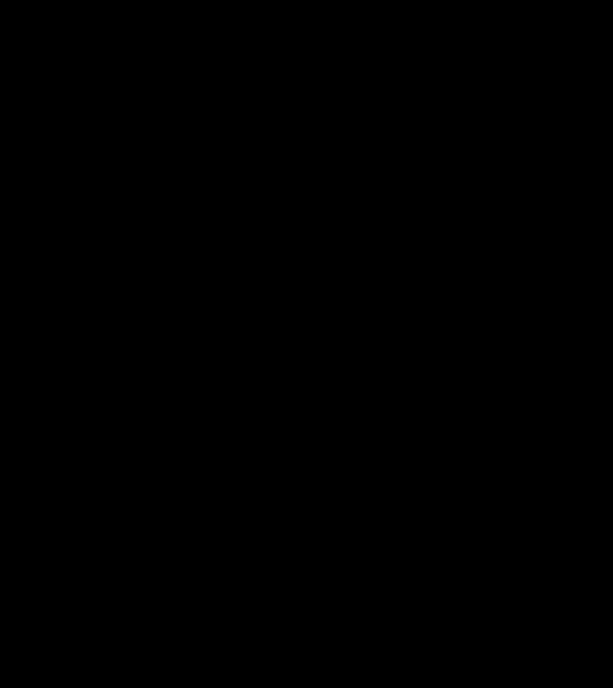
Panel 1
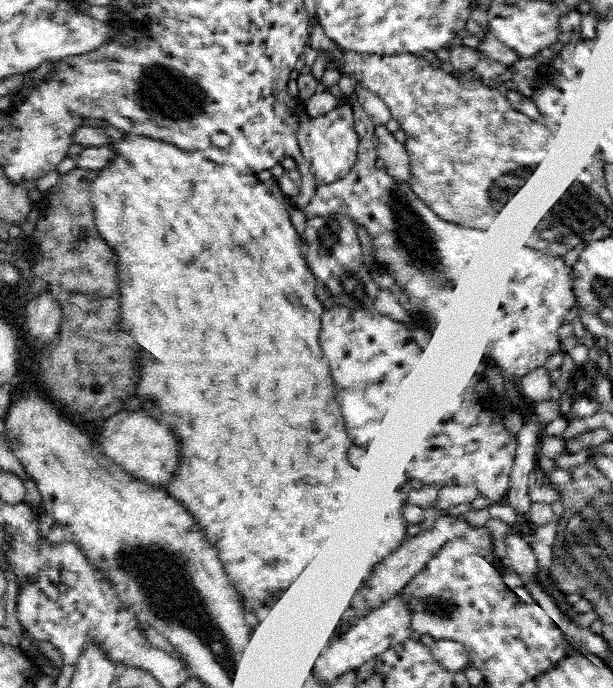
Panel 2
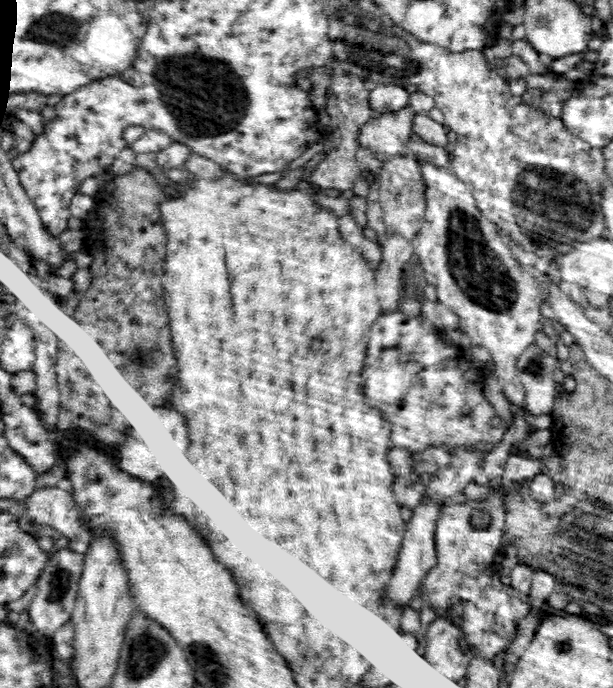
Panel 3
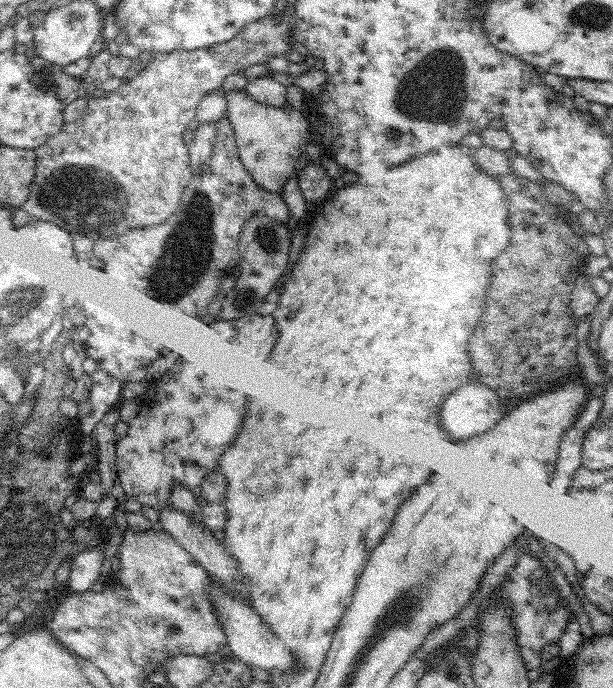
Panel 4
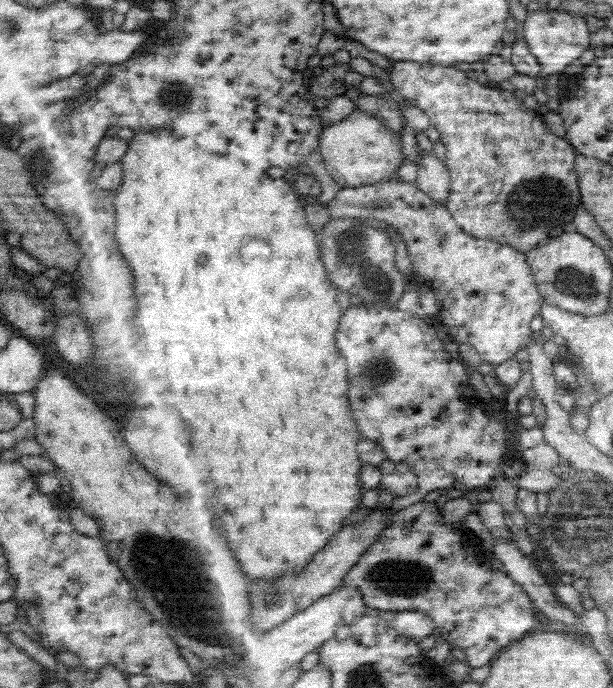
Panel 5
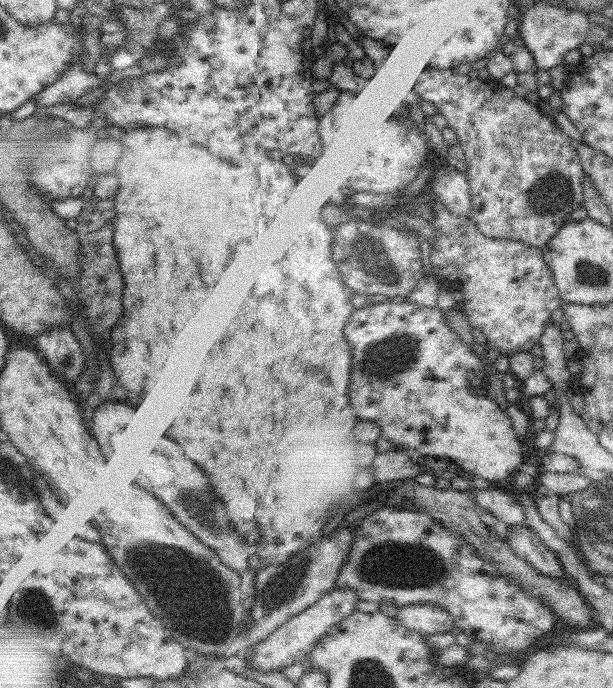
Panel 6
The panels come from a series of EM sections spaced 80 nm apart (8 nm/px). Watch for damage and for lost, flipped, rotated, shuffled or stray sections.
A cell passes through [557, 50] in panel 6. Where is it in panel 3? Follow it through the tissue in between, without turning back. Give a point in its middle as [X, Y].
[552, 25]

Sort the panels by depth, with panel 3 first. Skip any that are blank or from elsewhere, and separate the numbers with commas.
3, 4, 2, 5, 6

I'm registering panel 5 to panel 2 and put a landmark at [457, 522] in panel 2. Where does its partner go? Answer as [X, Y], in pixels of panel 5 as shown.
[439, 506]

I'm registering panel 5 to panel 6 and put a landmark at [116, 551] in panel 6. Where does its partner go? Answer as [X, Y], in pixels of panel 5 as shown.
[118, 544]

